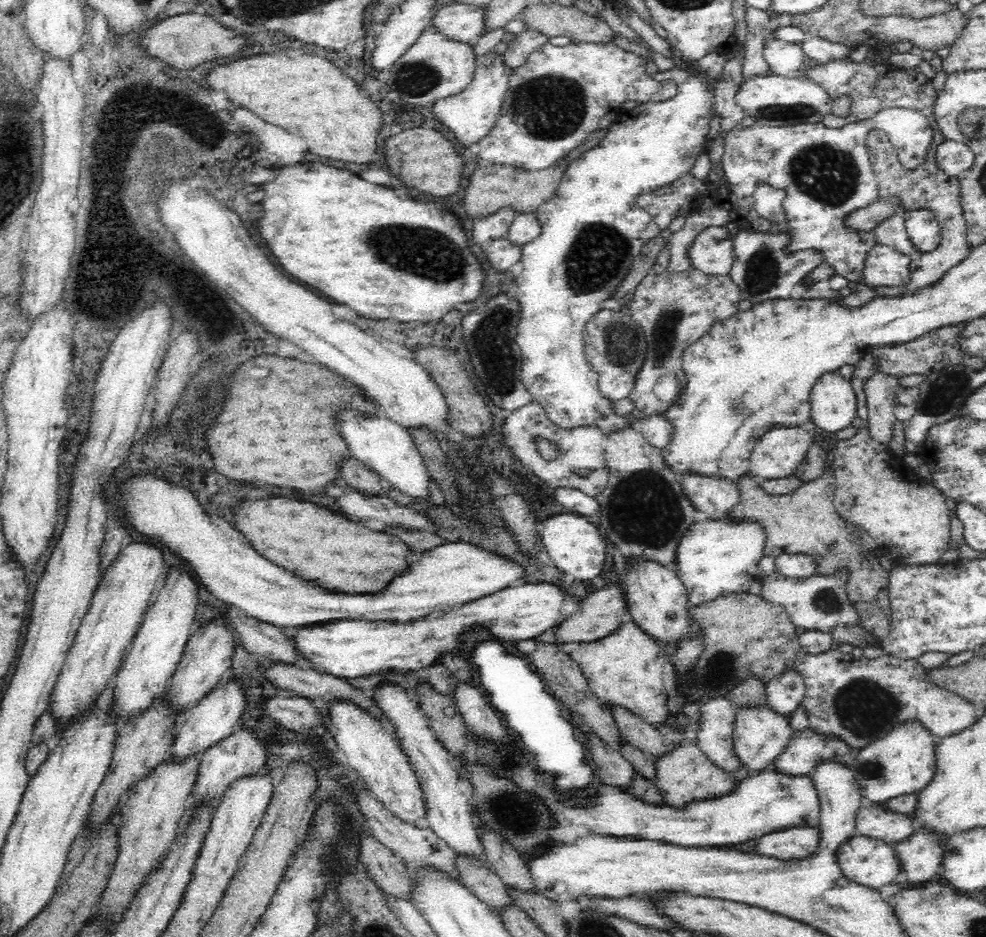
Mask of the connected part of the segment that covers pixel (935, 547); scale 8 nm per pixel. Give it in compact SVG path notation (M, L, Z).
M865 426L857 430L856 434L848 439L838 440L838 444L834 446L832 450L832 460L830 461L830 468L835 476L835 494L834 494L834 506L836 511L846 517L846 521L850 521L852 524L862 525L869 535L876 540L877 546L886 546L888 553L892 558L900 558L902 564L918 566L926 563L938 563L940 555L948 549L950 546L950 508L948 502L946 502L946 495L931 481L926 478L920 478L914 471L906 466L901 456L894 456L888 449L888 446L874 440L869 433L869 430Z

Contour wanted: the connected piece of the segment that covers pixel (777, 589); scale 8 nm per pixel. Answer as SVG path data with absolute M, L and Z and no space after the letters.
M848 567L837 568L827 575L814 575L808 578L786 578L780 573L772 573L762 579L760 595L775 604L782 604L794 626L804 630L818 630L830 634L836 626L858 626L860 615L848 601L846 584L850 578Z

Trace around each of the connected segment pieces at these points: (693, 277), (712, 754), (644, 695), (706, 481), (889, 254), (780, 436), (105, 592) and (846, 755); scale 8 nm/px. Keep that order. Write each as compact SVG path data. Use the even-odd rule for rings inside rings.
M690 265L683 271L650 271L635 286L630 302L631 318L643 329L647 341L647 356L636 376L636 385L630 396L636 408L630 415L636 420L651 414L665 412L668 404L654 394L654 386L664 376L680 376L684 350L708 332L712 323L724 320L738 310L742 291L730 275L714 275Z
M718 695L700 703L700 730L695 742L716 766L726 772L742 768L734 747L735 716L738 705L727 695Z
M632 620L624 622L616 632L608 636L595 641L579 643L579 647L569 656L580 665L585 680L588 681L592 692L597 696L598 702L605 709L610 711L623 708L623 710L639 716L641 720L658 730L669 729L672 714L670 714L670 708L666 705L668 698L662 683L664 682L662 679L662 676L664 676L662 666L667 662L668 648L665 648L661 642L656 642L655 639L650 638Z
M688 470L680 475L684 494L692 505L706 514L706 519L728 519L729 508L738 502L737 482L722 475L708 475Z
M877 242L864 264L864 284L902 288L910 282L911 262L910 256Z
M773 426L756 441L751 455L749 471L764 479L794 475L800 464L804 462L809 446L813 443L812 434L803 427Z
M136 538L132 542L127 540L101 574L88 612L83 616L75 642L70 647L50 698L49 706L58 717L60 730L74 715L89 709L118 672L118 666L150 604L154 586L167 570L164 564L165 551L162 545L150 539Z
M810 727L794 729L788 746L775 758L775 770L791 775L808 775L822 762L848 764L856 748L832 734Z

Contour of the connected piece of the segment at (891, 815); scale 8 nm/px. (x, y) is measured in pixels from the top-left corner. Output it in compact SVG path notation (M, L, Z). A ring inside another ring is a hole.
M865 801L857 813L856 829L860 836L896 844L914 834L914 822L910 814L892 812L880 802Z

